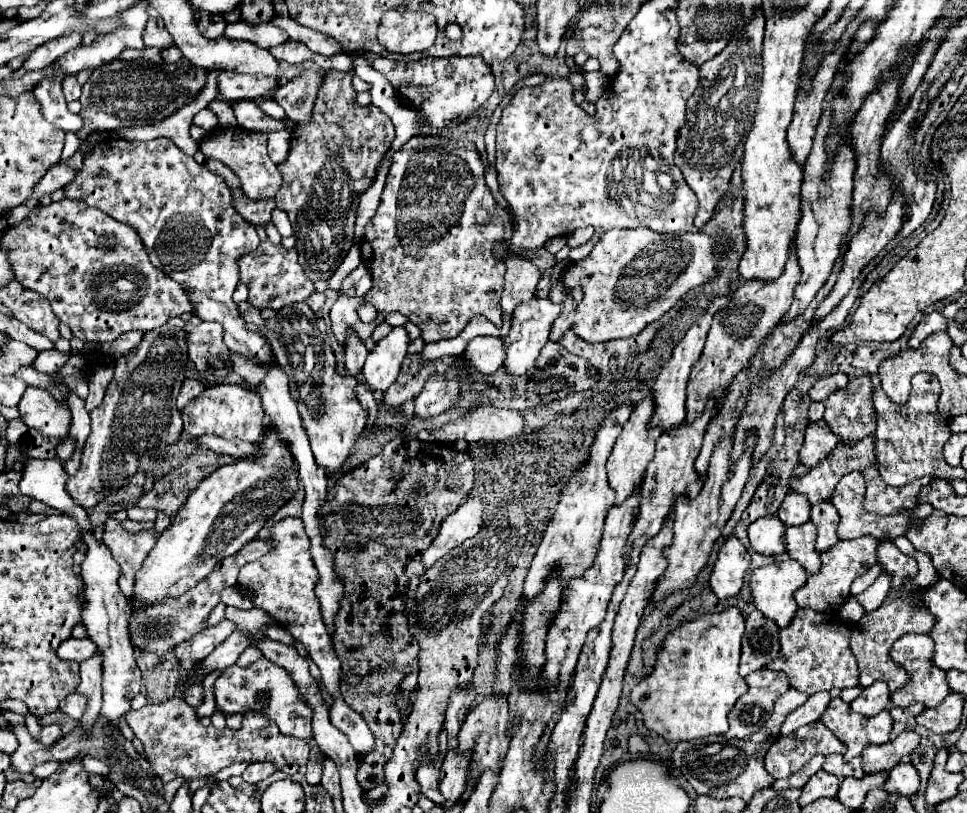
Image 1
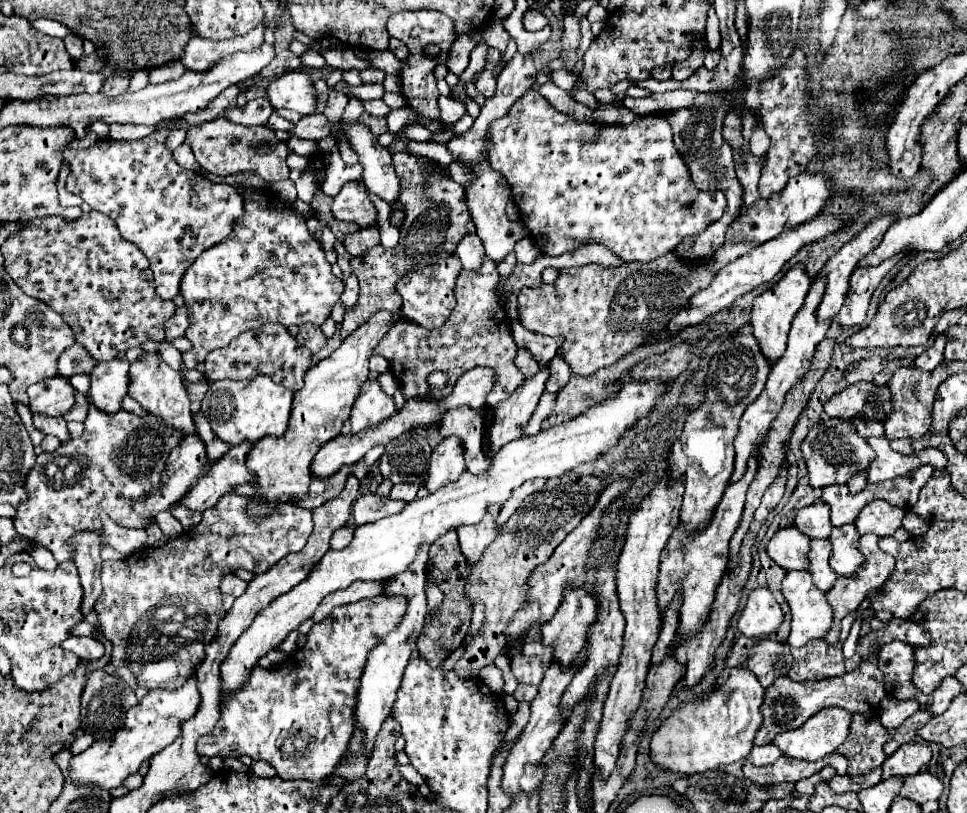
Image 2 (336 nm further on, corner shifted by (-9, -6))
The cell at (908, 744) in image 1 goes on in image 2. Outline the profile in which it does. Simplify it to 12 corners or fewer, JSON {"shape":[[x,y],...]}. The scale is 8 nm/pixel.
{"shape":[[907,743],[883,763],[883,779],[919,773],[931,759],[925,743]]}

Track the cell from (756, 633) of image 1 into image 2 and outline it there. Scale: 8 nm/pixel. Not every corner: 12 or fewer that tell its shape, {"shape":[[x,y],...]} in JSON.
{"shape":[[757,641],[747,659],[763,687],[793,667],[787,643]]}

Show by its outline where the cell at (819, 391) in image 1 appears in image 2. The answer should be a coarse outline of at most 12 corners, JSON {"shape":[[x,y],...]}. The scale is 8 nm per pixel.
{"shape":[[859,381],[833,395],[829,417],[879,419],[891,413],[889,387]]}

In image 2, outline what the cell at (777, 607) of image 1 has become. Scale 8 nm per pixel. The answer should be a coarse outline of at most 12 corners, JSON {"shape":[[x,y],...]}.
{"shape":[[787,571],[781,593],[791,609],[787,643],[823,639],[833,609],[809,571]]}

